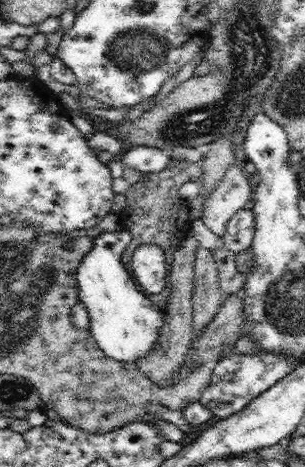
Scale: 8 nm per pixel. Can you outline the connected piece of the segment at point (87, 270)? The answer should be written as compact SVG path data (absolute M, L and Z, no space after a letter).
M126 229L103 231L93 239L91 251L87 251L75 271L79 301L89 313L92 337L106 357L121 363L135 363L157 348L165 317L165 310L147 299L122 262L130 241L131 233Z

